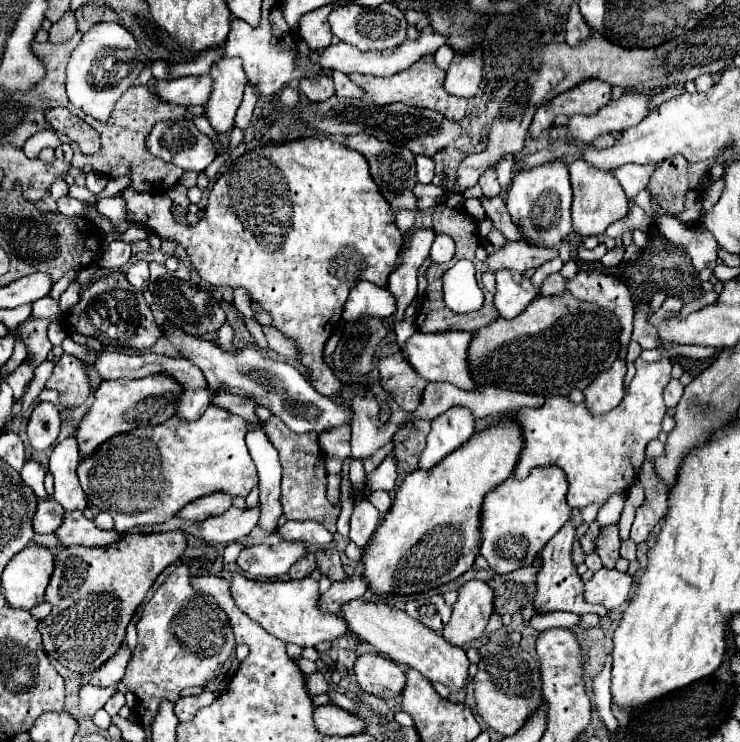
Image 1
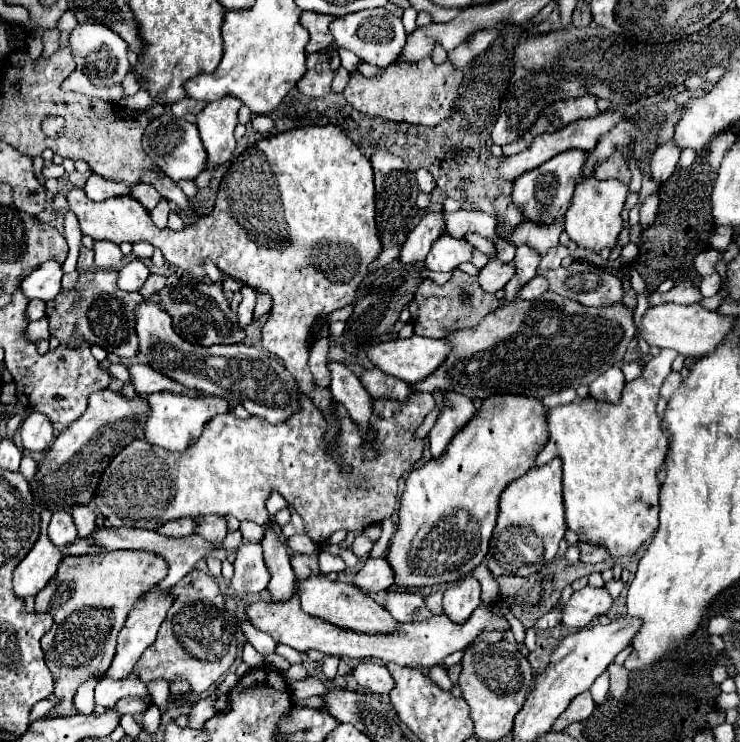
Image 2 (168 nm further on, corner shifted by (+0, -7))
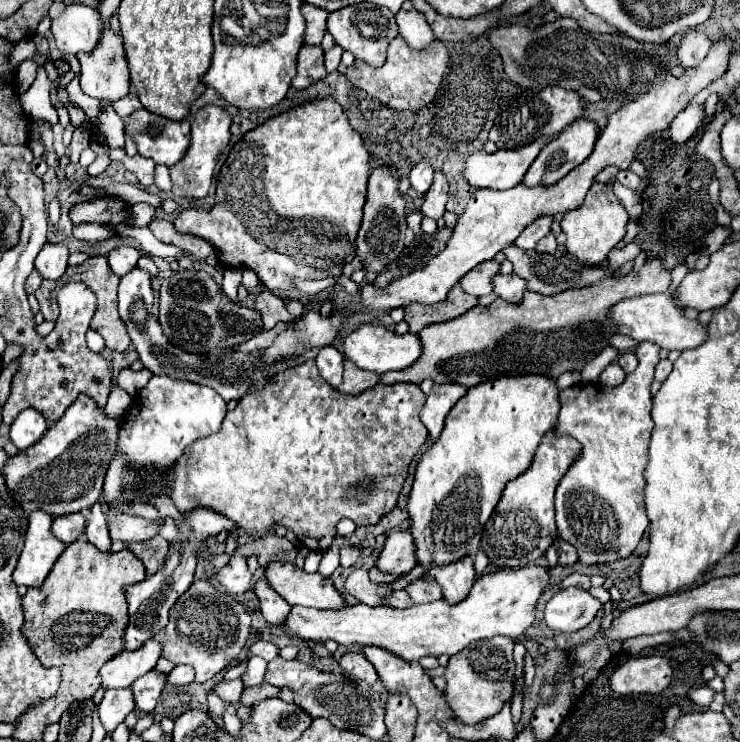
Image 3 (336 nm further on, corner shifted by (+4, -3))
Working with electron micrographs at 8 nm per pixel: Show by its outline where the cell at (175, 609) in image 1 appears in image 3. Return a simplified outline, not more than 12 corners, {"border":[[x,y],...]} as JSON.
{"border":[[207,579],[153,639],[207,683],[243,649],[251,617]]}

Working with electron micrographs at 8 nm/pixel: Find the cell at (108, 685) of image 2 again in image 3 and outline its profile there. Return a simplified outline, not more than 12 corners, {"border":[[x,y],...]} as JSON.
{"border":[[151,639],[101,667],[101,687],[125,689],[155,669],[161,643]]}

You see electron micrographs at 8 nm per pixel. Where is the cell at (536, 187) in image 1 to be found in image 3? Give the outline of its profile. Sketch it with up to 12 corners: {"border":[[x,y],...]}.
{"border":[[565,127],[533,161],[527,187],[551,187],[593,151],[599,127]]}

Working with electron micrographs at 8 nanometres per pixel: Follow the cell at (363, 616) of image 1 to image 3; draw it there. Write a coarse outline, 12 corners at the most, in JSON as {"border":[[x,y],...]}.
{"border":[[271,561],[269,585],[289,603],[345,609],[329,577]]}

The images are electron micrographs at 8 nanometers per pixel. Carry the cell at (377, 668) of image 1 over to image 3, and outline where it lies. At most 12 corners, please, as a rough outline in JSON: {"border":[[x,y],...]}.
{"border":[[361,653],[339,659],[345,673],[369,683],[379,679],[375,667]]}

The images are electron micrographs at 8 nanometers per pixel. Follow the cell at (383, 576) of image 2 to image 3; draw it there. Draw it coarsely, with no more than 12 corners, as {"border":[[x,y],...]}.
{"border":[[409,531],[387,537],[375,567],[393,577],[417,565]]}

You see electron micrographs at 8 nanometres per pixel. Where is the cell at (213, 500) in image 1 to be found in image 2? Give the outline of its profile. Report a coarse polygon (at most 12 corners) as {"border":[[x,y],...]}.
{"border":[[195,519],[163,523],[157,533],[165,537],[185,537],[193,533]]}

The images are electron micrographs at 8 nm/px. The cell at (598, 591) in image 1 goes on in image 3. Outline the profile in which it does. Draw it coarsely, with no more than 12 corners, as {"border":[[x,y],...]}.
{"border":[[581,587],[557,591],[545,621],[559,633],[589,625],[603,603]]}

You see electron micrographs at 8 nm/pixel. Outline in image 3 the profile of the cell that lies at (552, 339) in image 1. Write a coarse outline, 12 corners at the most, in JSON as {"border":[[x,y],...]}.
{"border":[[639,273],[521,303],[497,297],[419,333],[381,383],[469,389],[581,371],[617,333],[613,305],[667,293]]}

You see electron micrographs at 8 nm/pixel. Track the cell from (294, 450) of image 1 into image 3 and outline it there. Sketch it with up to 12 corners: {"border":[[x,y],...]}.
{"border":[[277,373],[169,473],[117,453],[107,505],[167,493],[323,553],[397,505],[413,383]]}

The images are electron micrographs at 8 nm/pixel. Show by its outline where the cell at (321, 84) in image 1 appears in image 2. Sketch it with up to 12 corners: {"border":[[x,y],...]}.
{"border":[[323,53],[307,55],[297,89],[309,97],[331,93],[333,71]]}

